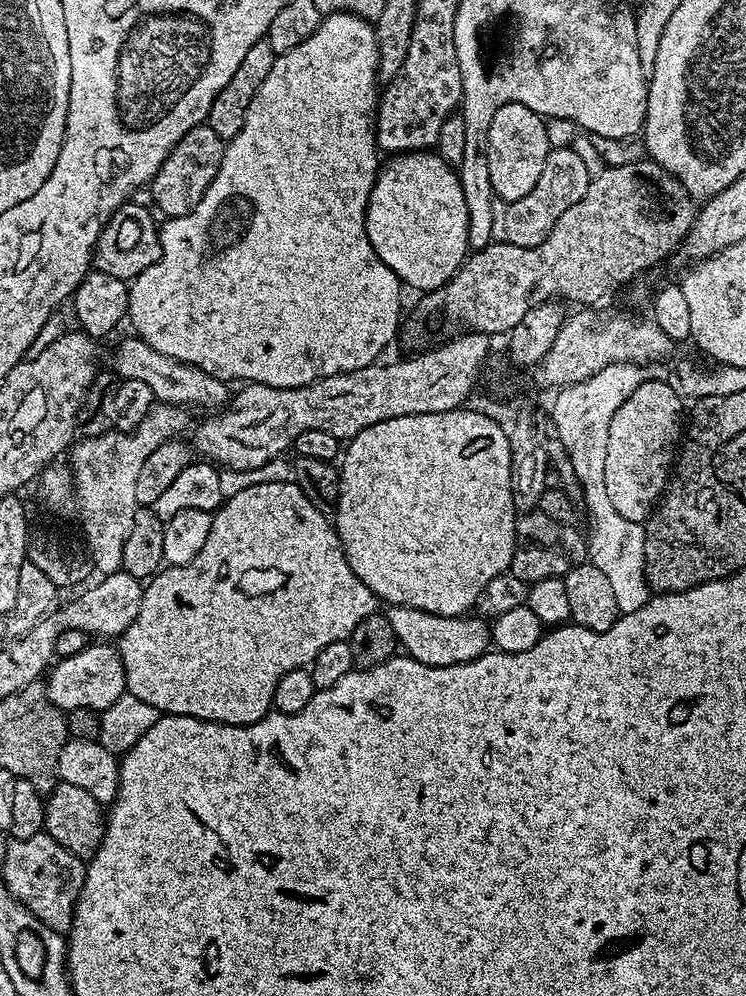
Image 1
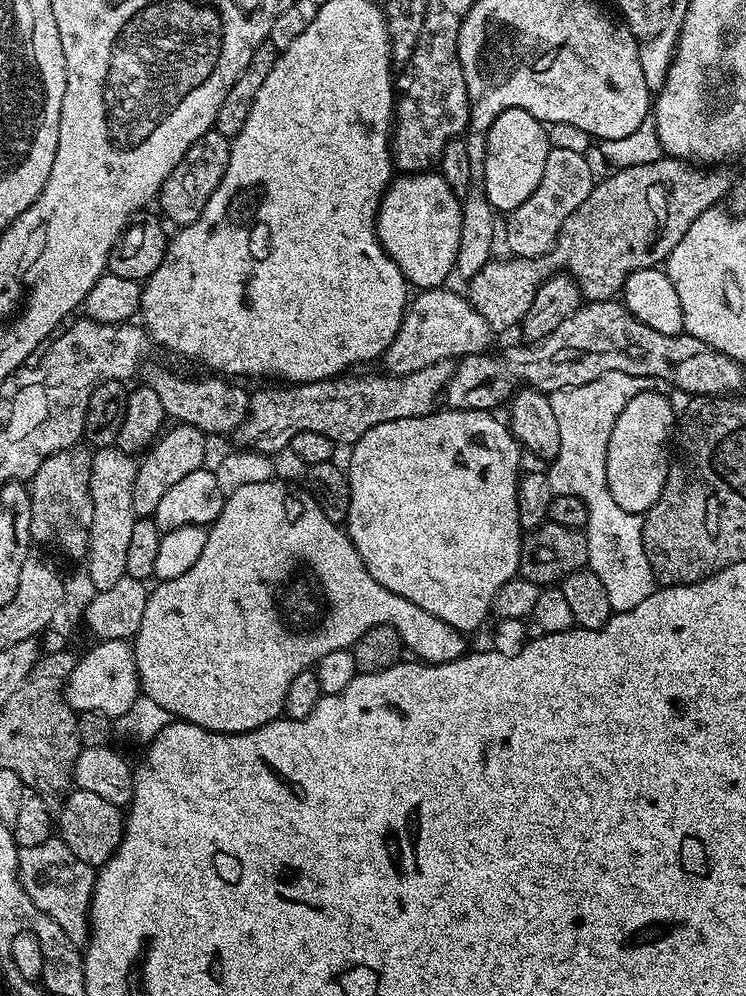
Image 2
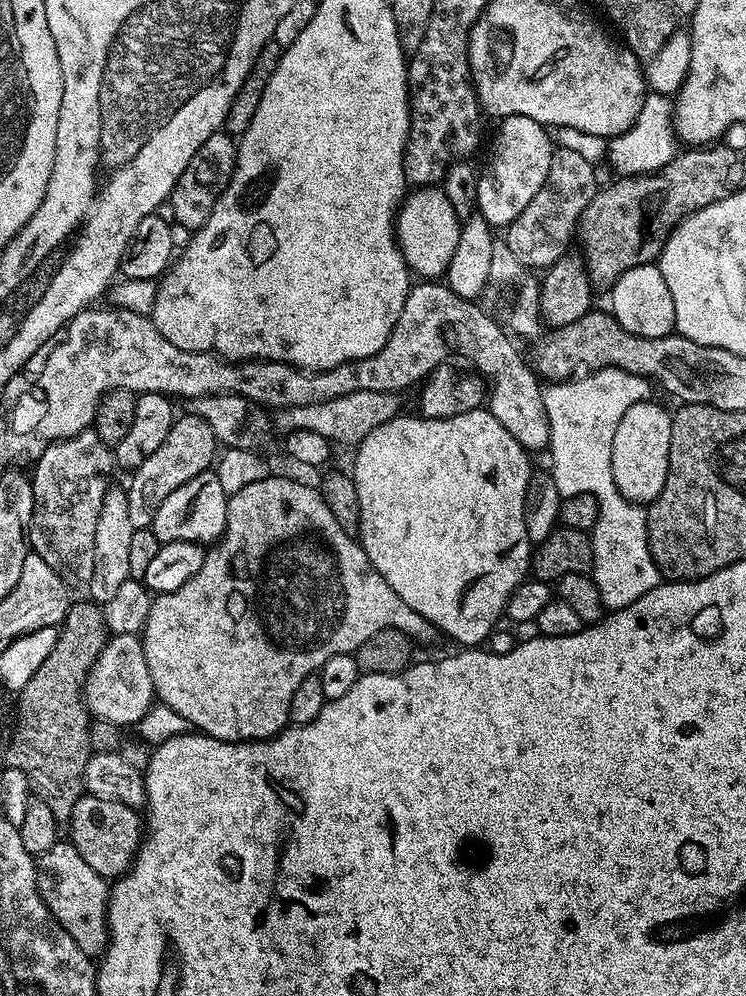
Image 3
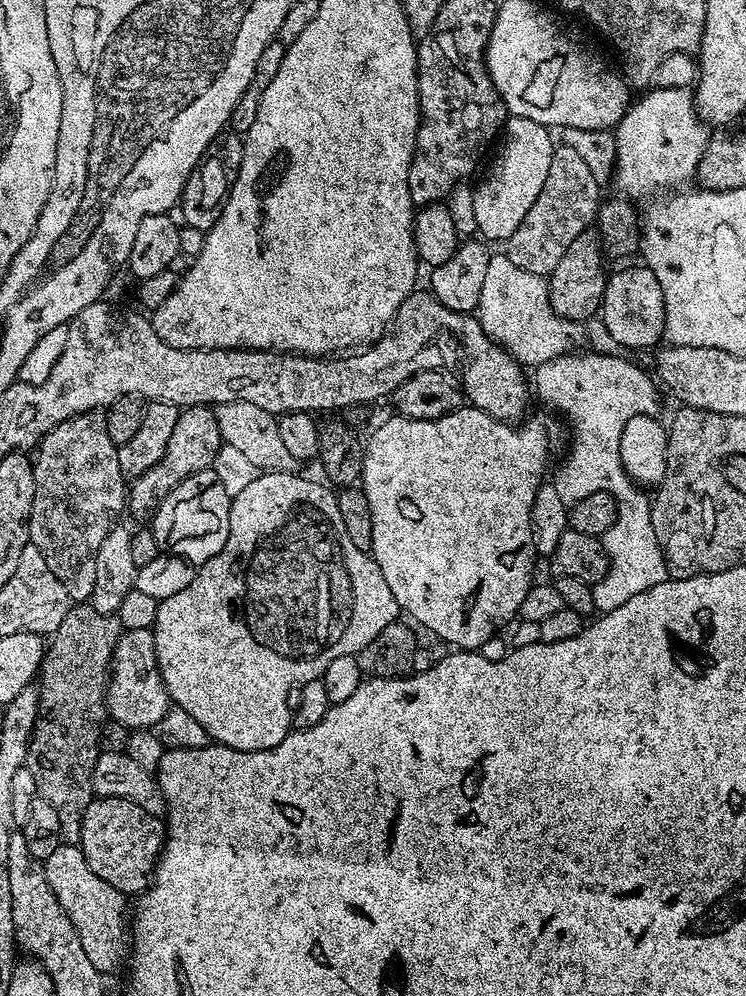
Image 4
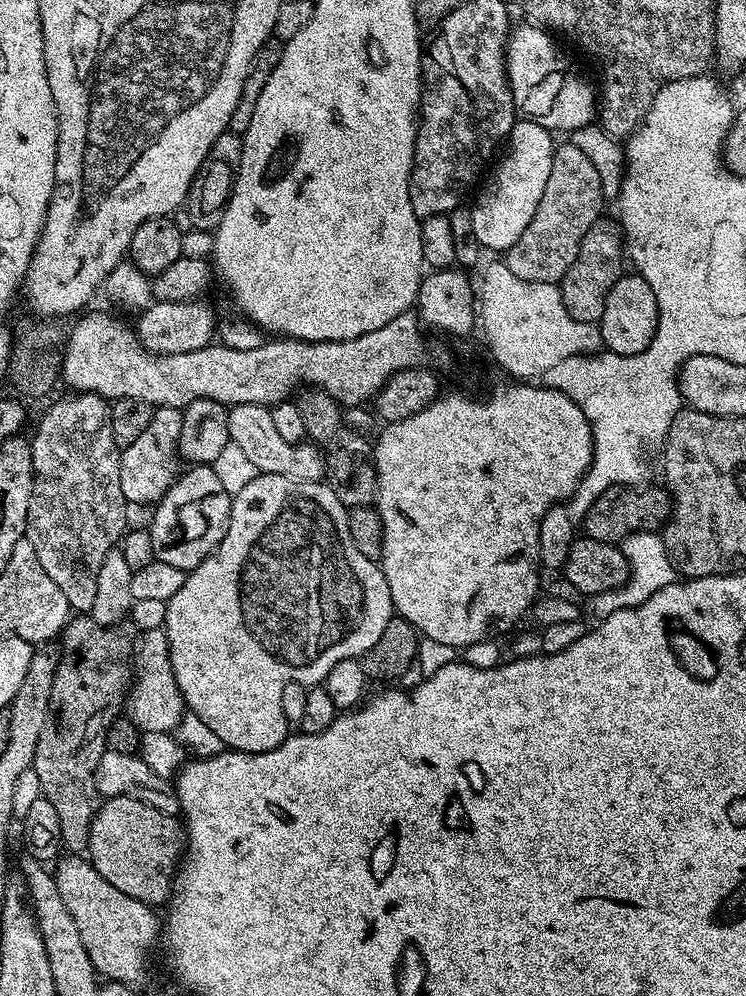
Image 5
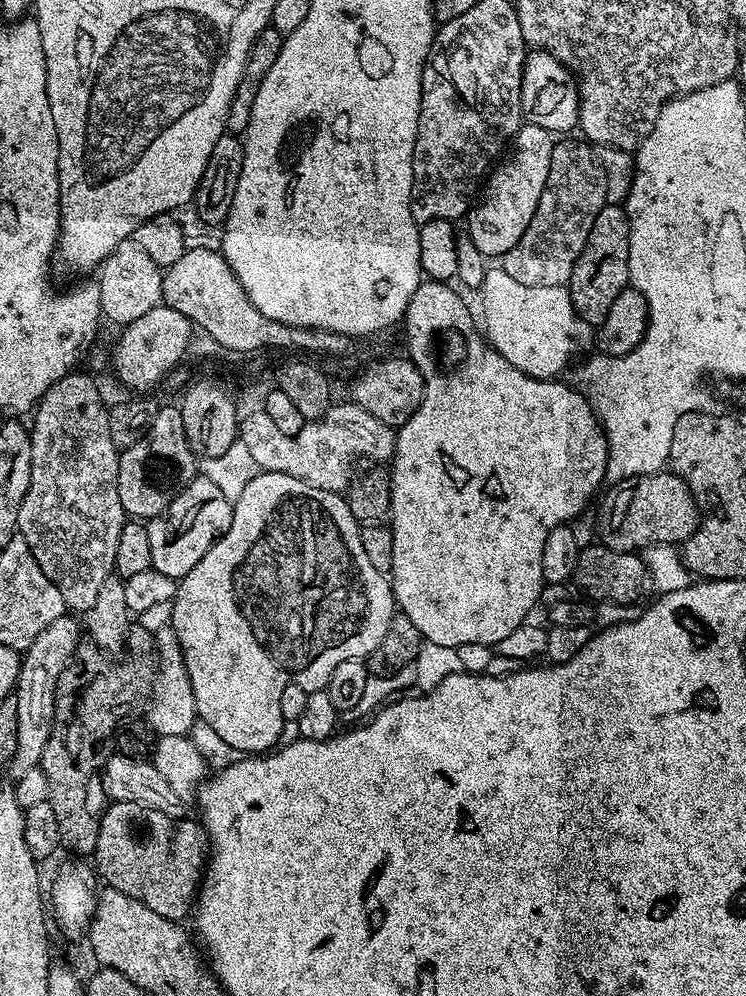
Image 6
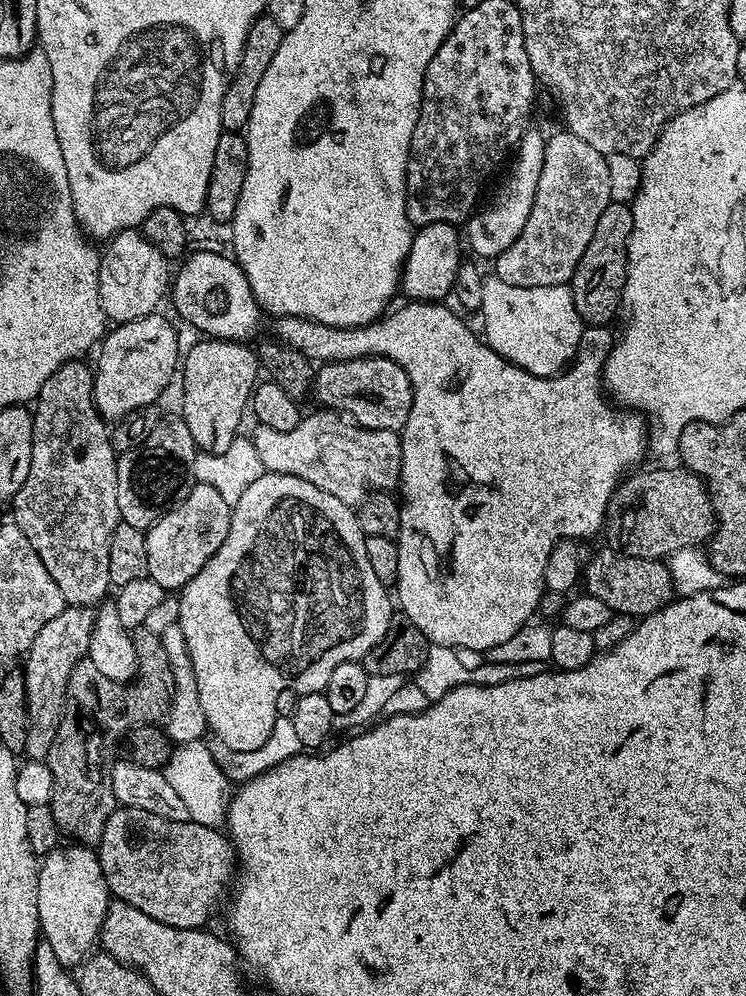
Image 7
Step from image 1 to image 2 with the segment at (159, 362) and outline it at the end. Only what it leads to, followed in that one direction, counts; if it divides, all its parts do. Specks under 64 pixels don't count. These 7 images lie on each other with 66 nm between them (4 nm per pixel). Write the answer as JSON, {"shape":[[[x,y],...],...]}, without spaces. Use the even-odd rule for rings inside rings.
{"shape":[[[148,368],[142,372],[143,383],[152,388],[162,401],[165,417],[173,421],[189,424],[206,434],[212,432],[220,436],[223,432],[235,433],[248,417],[249,393],[239,388],[239,383],[219,374],[204,374],[208,376],[179,376],[168,368]]]}

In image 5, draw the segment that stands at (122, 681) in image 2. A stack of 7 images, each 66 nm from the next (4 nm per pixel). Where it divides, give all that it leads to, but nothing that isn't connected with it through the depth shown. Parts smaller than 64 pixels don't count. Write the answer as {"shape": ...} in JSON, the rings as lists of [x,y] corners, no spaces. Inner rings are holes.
{"shape":[[[163,628],[146,630],[137,635],[130,657],[134,675],[126,697],[126,715],[145,732],[175,733],[186,711],[178,682],[174,682],[174,670],[170,666],[170,646]]]}

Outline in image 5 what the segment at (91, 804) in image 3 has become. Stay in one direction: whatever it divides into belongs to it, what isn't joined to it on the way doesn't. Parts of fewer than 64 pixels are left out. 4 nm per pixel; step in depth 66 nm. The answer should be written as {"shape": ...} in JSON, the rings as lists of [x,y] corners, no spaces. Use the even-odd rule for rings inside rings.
{"shape":[[[109,796],[97,807],[90,822],[87,859],[110,882],[110,886],[138,898],[149,906],[167,905],[172,894],[172,881],[182,863],[186,833],[175,816],[162,814],[146,802],[129,796]]]}

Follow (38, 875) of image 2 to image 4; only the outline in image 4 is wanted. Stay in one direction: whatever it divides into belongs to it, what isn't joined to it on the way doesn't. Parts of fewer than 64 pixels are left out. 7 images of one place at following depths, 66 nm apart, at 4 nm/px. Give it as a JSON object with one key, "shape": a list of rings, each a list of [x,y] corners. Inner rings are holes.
{"shape":[[[61,842],[58,850],[50,854],[50,858],[43,860],[46,882],[50,882],[50,890],[54,890],[54,898],[58,898],[58,906],[66,912],[66,918],[74,926],[78,934],[78,942],[82,942],[82,950],[86,958],[90,958],[94,970],[101,974],[109,974],[120,963],[126,960],[126,949],[130,940],[126,935],[126,912],[124,916],[125,893],[114,890],[110,882],[102,882],[94,870],[74,844]]]}

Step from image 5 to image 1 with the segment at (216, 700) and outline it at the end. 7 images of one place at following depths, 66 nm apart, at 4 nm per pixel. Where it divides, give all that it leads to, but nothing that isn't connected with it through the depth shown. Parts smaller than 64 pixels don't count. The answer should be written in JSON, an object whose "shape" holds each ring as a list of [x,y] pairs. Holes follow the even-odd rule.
{"shape":[[[275,480],[246,486],[246,490],[238,490],[238,494],[227,497],[216,509],[210,526],[210,538],[206,538],[206,546],[198,550],[190,563],[161,567],[144,584],[142,610],[138,610],[138,618],[134,618],[134,622],[130,622],[130,626],[126,626],[126,630],[118,637],[118,651],[126,674],[124,686],[127,695],[142,698],[142,702],[150,702],[150,706],[154,706],[162,714],[217,720],[219,724],[253,724],[273,711],[274,686],[278,686],[278,678],[282,678],[282,674],[311,665],[318,650],[330,646],[330,642],[347,640],[358,622],[362,622],[367,616],[377,615],[376,607],[376,595],[366,587],[362,578],[358,578],[358,574],[354,574],[354,570],[350,570],[350,562],[346,562],[346,554],[340,549],[340,539],[333,521],[316,509],[314,502],[310,502],[310,498],[302,494],[295,482]],[[399,606],[389,607],[386,615],[392,623],[399,647],[426,666],[458,666],[474,662],[489,651],[490,628],[479,615],[439,616],[426,610]]]}

